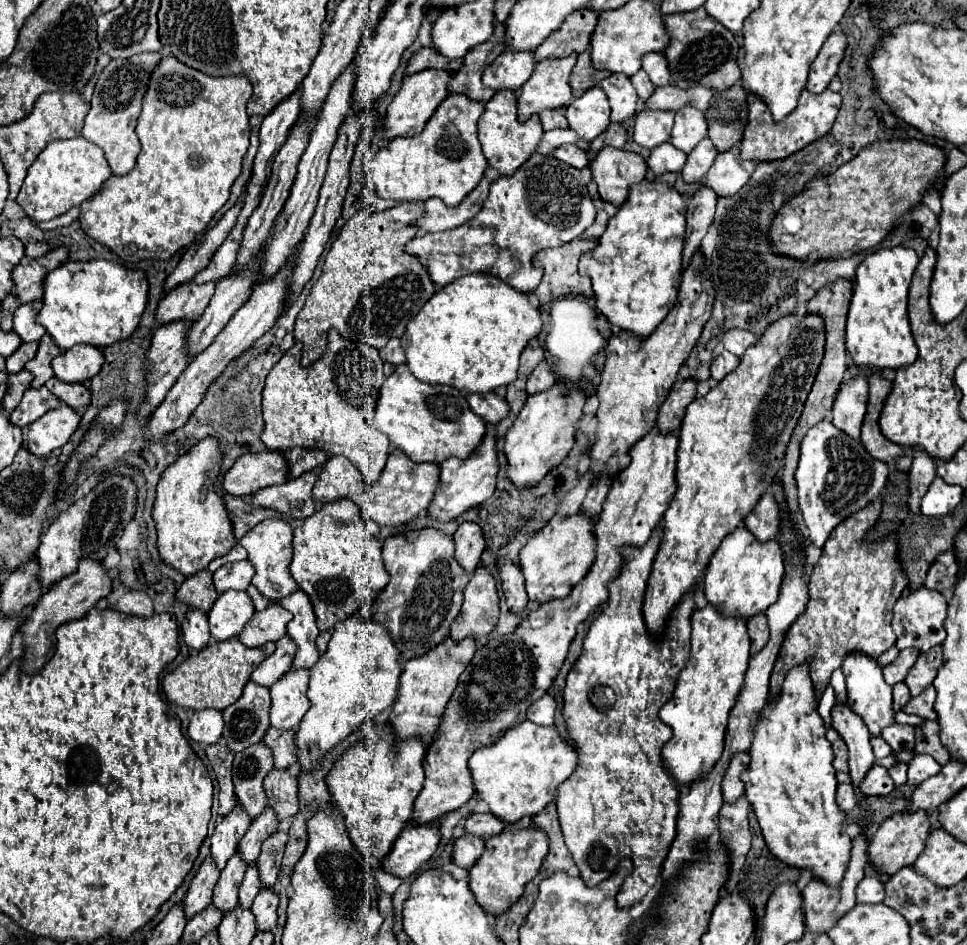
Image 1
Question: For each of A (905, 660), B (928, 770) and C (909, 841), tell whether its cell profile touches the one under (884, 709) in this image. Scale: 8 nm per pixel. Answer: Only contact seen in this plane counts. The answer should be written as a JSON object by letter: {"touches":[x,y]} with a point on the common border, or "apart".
{"A":{"touches":[884,679]},"B":"apart","C":"apart"}

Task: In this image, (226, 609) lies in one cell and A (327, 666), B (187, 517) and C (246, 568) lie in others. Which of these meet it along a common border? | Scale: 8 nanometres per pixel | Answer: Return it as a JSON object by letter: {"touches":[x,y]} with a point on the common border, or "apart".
{"A":"apart","B":"apart","C":{"touches":[232,589]}}

